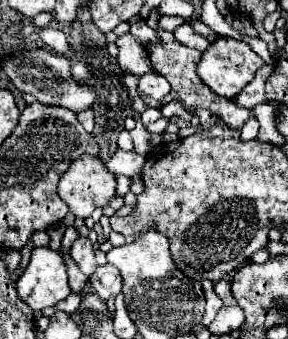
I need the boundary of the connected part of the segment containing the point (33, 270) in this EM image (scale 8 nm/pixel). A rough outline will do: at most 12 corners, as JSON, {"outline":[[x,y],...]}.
{"outline":[[35,247],[17,293],[35,311],[67,299],[63,255]]}

